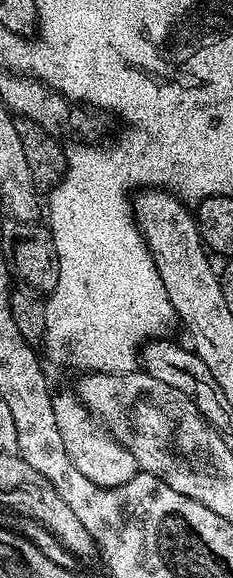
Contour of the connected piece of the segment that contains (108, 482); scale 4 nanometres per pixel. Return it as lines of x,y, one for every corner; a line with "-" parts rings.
69,391
61,394
58,392
53,399
53,410
55,427
59,427
59,435
63,439
67,459
71,459
71,463
79,467
79,472
87,475
87,479
91,479
91,483
108,489
119,487
139,472
135,455
131,455
127,447
120,445
109,434
108,428
90,413
86,405
81,404
76,392

